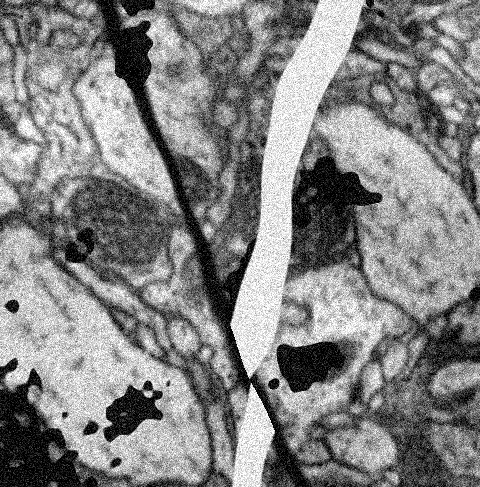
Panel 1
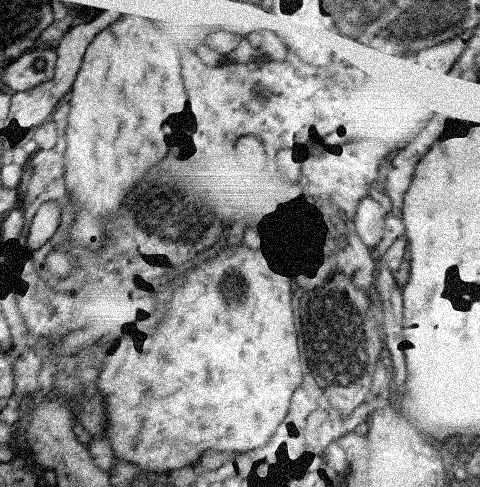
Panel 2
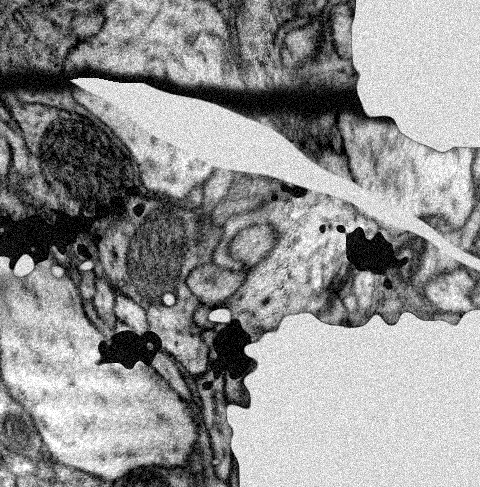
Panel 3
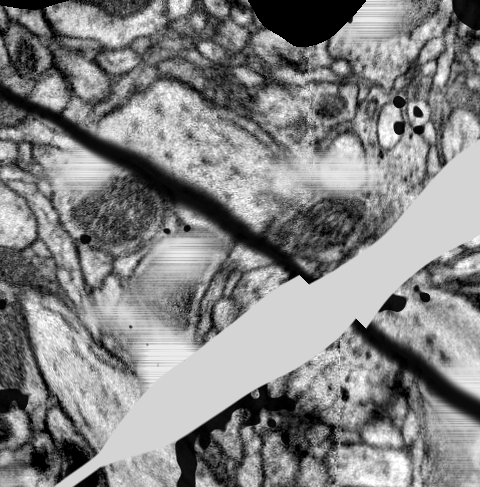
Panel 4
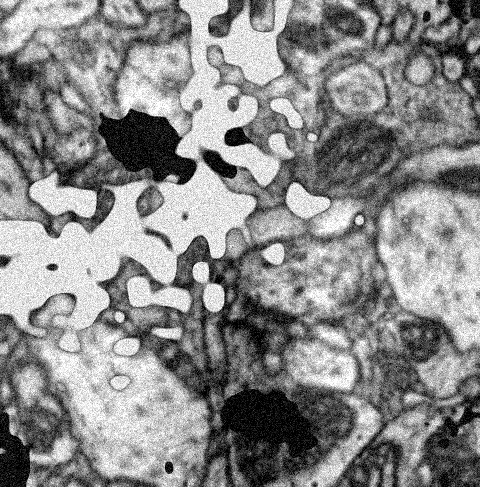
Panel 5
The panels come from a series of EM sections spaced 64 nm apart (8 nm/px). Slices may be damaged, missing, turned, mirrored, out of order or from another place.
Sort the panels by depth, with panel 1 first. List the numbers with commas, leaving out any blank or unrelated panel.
1, 2, 3, 4, 5

